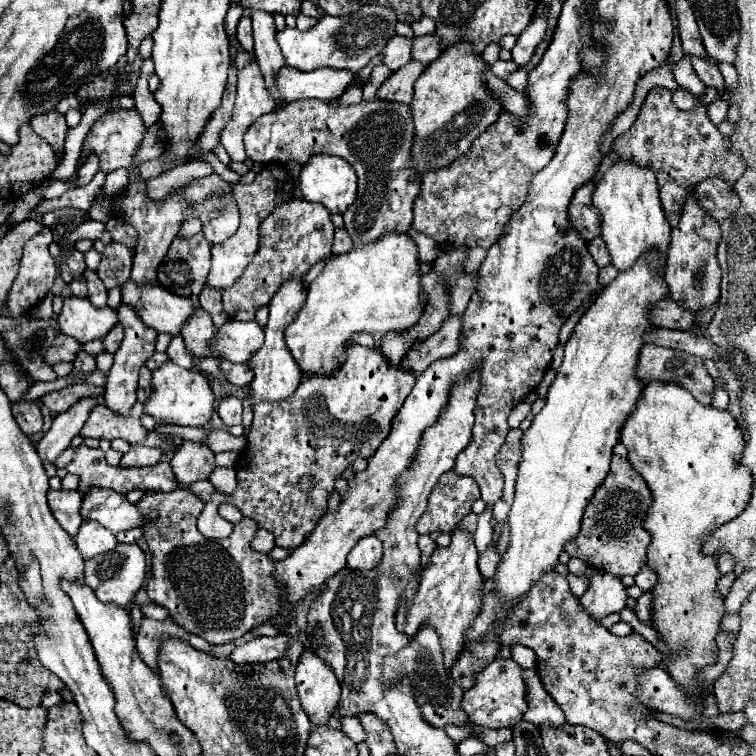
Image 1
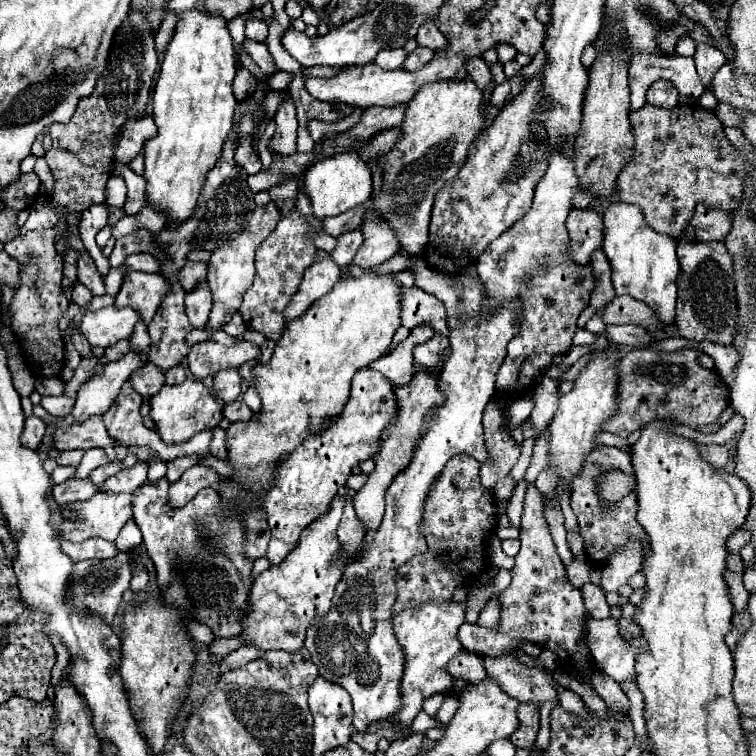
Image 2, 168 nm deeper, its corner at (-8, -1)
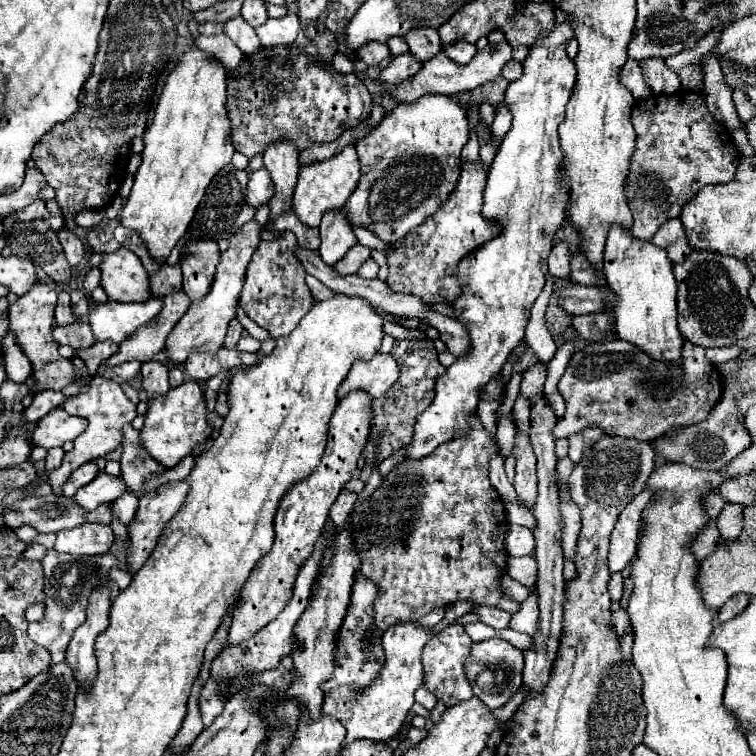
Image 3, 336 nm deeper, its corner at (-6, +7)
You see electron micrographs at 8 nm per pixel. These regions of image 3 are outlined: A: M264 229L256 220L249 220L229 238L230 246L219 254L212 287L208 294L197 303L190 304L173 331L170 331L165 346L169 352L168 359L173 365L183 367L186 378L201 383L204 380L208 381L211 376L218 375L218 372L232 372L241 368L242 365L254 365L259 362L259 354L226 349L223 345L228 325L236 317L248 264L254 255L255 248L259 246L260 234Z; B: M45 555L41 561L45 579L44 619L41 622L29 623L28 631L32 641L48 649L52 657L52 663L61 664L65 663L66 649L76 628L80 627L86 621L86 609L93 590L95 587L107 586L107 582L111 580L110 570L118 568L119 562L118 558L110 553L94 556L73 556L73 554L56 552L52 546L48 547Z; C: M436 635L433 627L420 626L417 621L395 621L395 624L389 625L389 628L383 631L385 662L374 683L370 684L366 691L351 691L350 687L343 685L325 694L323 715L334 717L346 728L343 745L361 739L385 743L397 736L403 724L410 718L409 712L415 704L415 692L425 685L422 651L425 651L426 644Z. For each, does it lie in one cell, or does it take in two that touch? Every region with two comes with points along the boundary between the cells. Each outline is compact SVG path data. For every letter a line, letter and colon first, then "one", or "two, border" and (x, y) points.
A: two, border (222, 347), (216, 350), (192, 351), (185, 358), (182, 365)
B: one
C: one

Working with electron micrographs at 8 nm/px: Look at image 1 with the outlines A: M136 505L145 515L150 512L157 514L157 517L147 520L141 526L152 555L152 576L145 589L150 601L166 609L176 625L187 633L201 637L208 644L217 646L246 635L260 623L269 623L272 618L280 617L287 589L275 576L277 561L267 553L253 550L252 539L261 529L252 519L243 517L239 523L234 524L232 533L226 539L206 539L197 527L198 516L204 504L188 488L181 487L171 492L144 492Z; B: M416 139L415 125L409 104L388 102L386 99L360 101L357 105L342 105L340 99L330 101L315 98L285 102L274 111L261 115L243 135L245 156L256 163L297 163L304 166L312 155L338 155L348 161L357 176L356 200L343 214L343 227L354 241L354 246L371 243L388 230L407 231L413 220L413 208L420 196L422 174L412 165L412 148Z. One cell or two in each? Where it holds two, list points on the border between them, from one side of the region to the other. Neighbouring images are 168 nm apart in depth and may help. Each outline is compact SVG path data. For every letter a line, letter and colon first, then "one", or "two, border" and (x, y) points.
A: one
B: one

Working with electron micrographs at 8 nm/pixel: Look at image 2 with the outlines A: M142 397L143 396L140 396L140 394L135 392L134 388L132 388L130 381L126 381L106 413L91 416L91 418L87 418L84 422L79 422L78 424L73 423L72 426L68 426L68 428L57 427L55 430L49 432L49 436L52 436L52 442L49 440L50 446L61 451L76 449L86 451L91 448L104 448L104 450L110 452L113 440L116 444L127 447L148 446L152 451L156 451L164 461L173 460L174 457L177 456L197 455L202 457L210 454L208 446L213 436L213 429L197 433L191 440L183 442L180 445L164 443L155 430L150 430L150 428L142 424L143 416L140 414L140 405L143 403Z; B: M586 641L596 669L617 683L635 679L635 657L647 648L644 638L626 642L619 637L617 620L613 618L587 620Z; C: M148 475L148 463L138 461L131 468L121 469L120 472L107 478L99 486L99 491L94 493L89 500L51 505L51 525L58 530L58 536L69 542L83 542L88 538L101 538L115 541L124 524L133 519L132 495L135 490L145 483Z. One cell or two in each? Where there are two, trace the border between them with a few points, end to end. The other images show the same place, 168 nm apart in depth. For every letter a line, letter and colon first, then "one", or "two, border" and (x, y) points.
A: two, border (101, 415), (100, 418), (104, 427), (113, 439)
B: one
C: two, border (99, 491), (125, 492), (130, 494)

